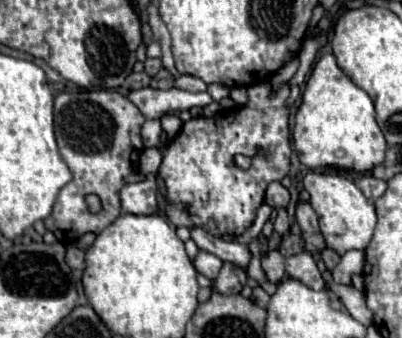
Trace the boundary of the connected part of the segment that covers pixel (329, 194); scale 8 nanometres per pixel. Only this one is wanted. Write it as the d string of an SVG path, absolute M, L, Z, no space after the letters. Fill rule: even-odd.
M308 171L304 177L304 189L310 193L310 205L320 219L320 231L330 249L340 255L350 249L366 249L376 227L376 211L374 205L350 179L342 175L324 175Z

